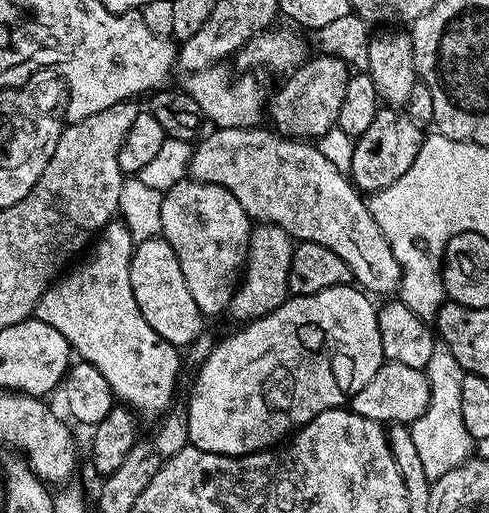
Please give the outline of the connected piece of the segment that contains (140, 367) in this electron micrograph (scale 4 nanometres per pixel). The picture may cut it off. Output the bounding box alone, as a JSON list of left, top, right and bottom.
[34,219,180,419]

